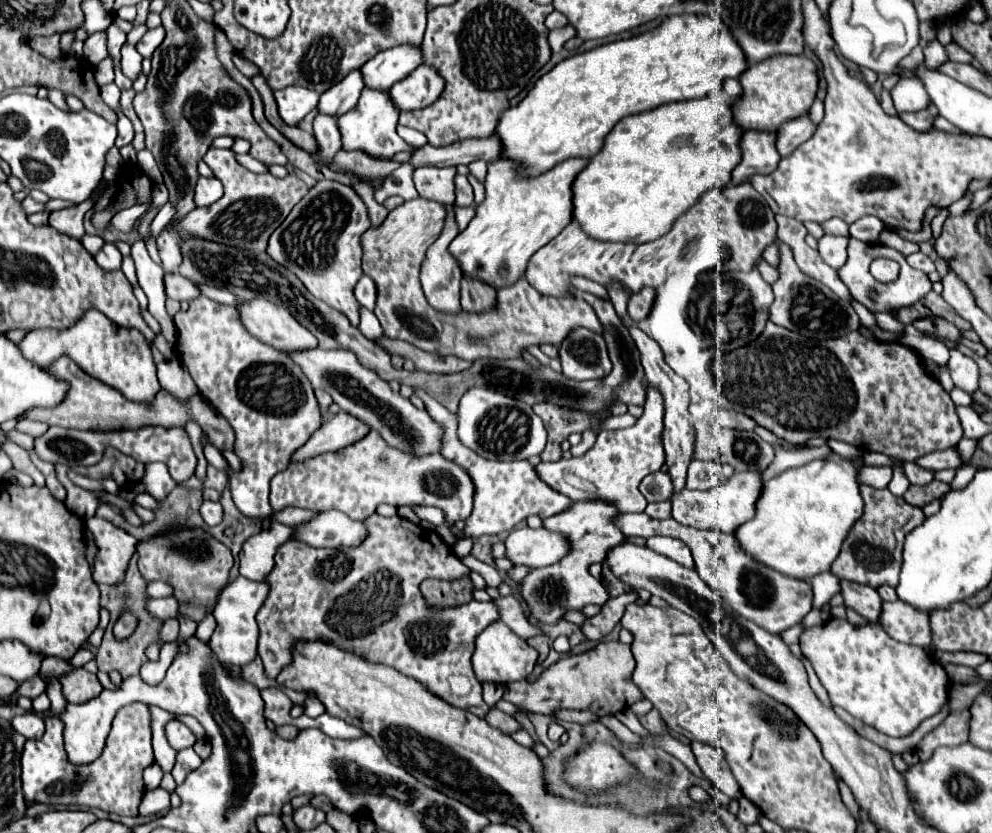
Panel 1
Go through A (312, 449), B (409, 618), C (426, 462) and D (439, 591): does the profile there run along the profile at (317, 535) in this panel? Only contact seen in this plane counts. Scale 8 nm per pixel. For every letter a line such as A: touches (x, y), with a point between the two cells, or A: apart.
A: apart
B: touches (335, 547)
C: touches (342, 512)
D: apart

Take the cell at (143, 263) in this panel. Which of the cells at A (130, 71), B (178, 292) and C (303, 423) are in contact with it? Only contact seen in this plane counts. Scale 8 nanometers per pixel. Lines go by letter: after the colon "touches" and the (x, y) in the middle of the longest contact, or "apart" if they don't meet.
A: apart
B: touches (164, 285)
C: touches (176, 330)

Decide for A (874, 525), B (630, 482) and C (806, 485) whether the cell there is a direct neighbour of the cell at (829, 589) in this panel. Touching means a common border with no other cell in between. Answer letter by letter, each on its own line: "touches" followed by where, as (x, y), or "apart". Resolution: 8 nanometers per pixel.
A: touches (834, 575)
B: apart
C: touches (819, 574)

